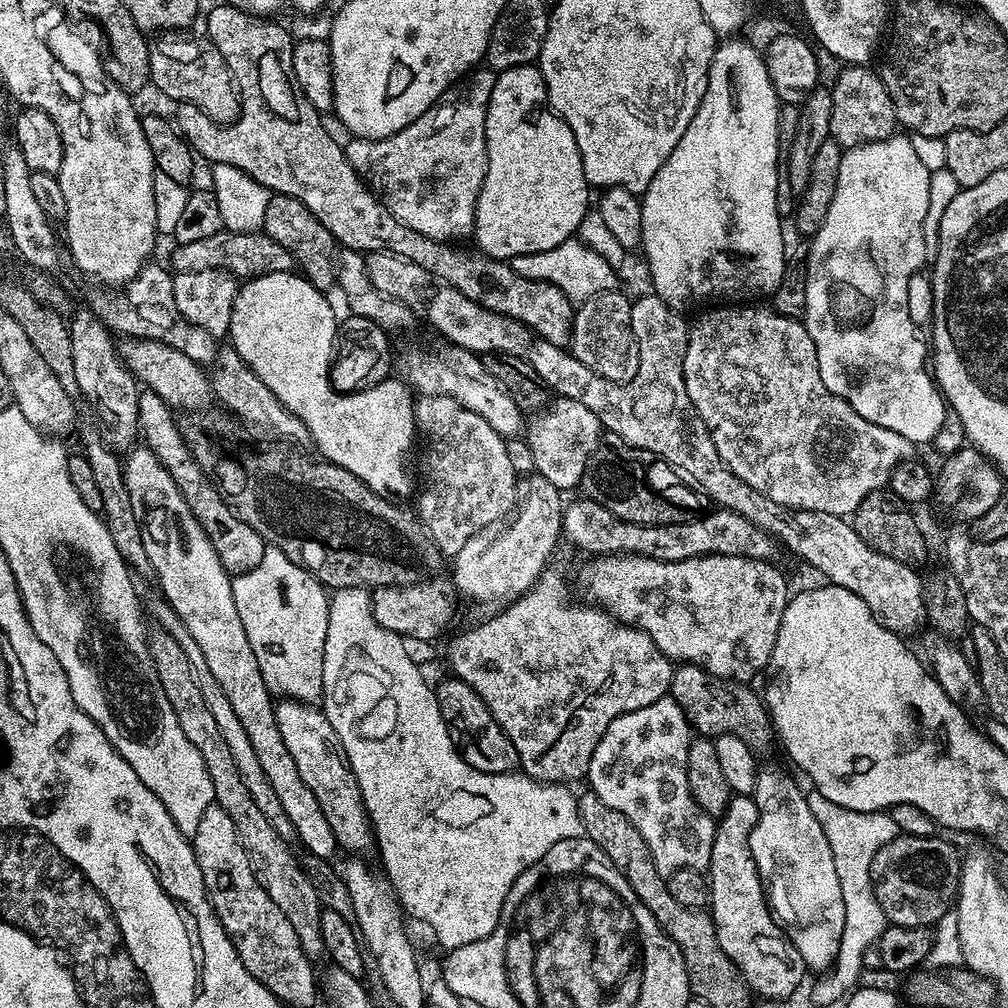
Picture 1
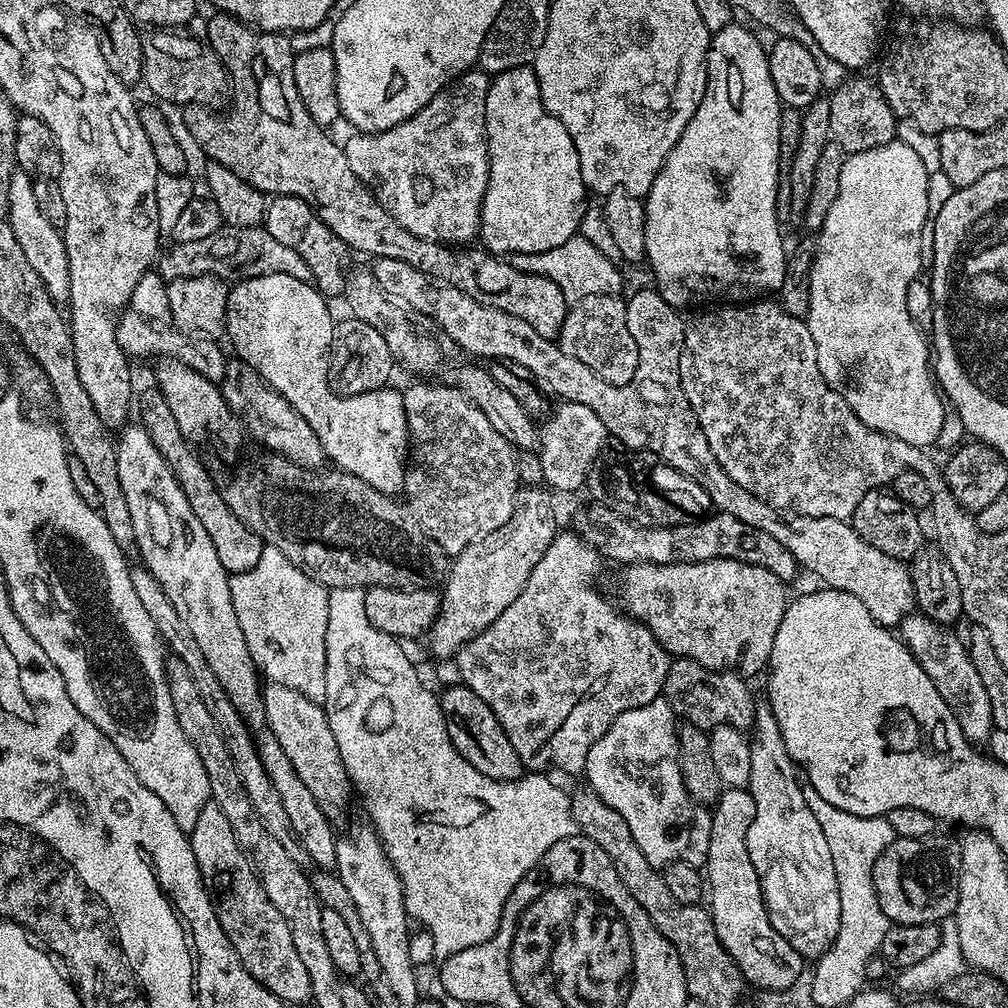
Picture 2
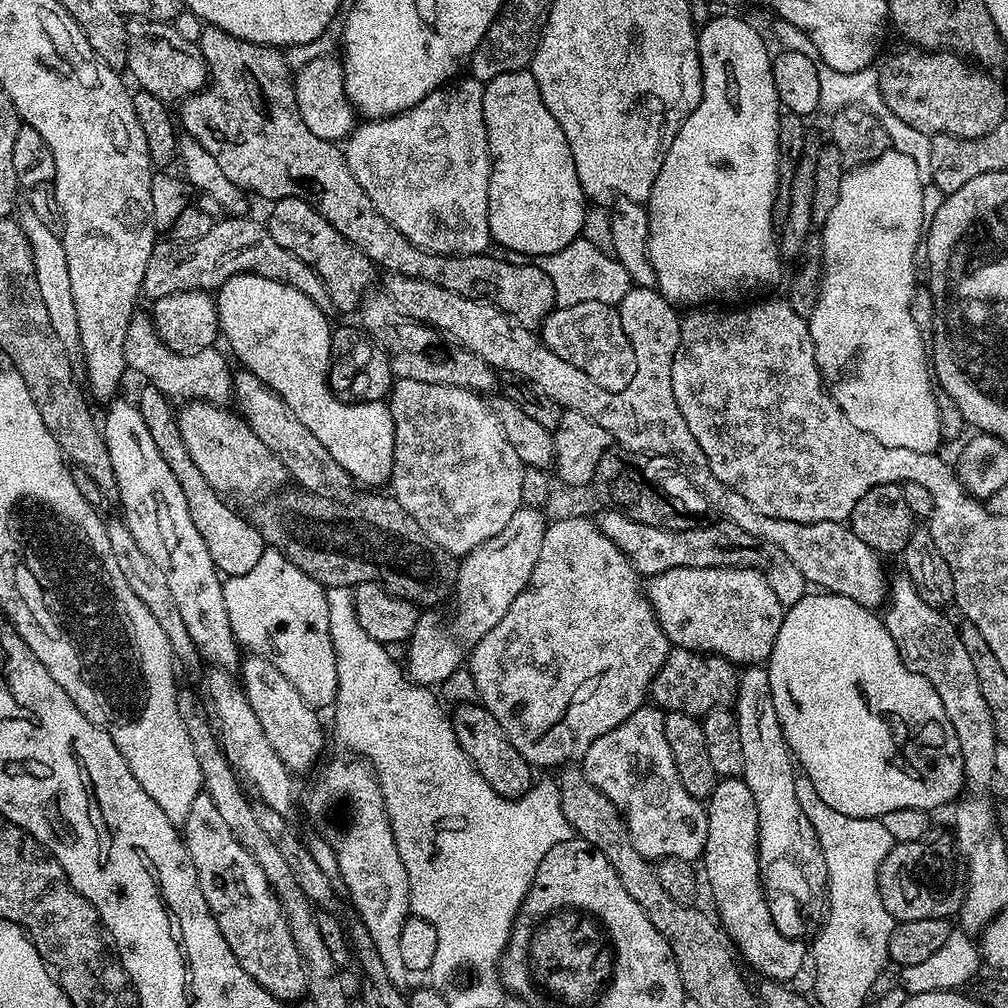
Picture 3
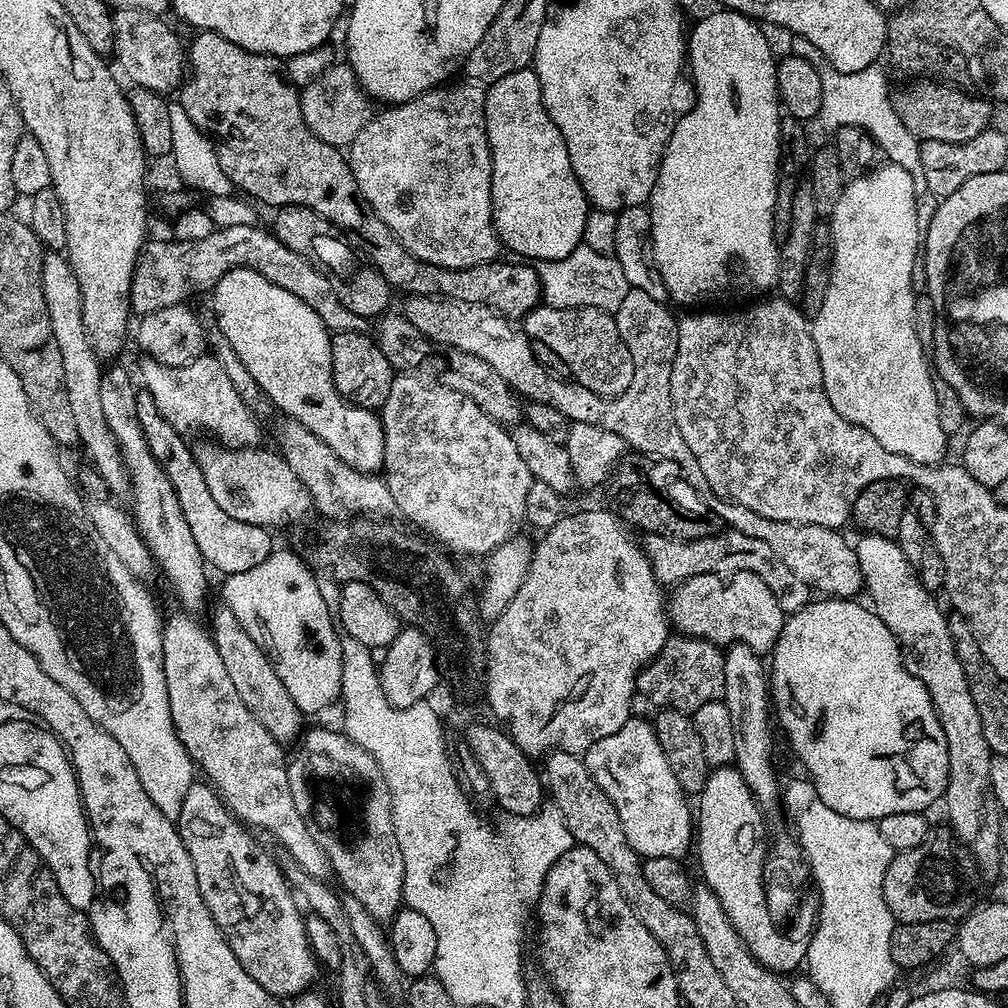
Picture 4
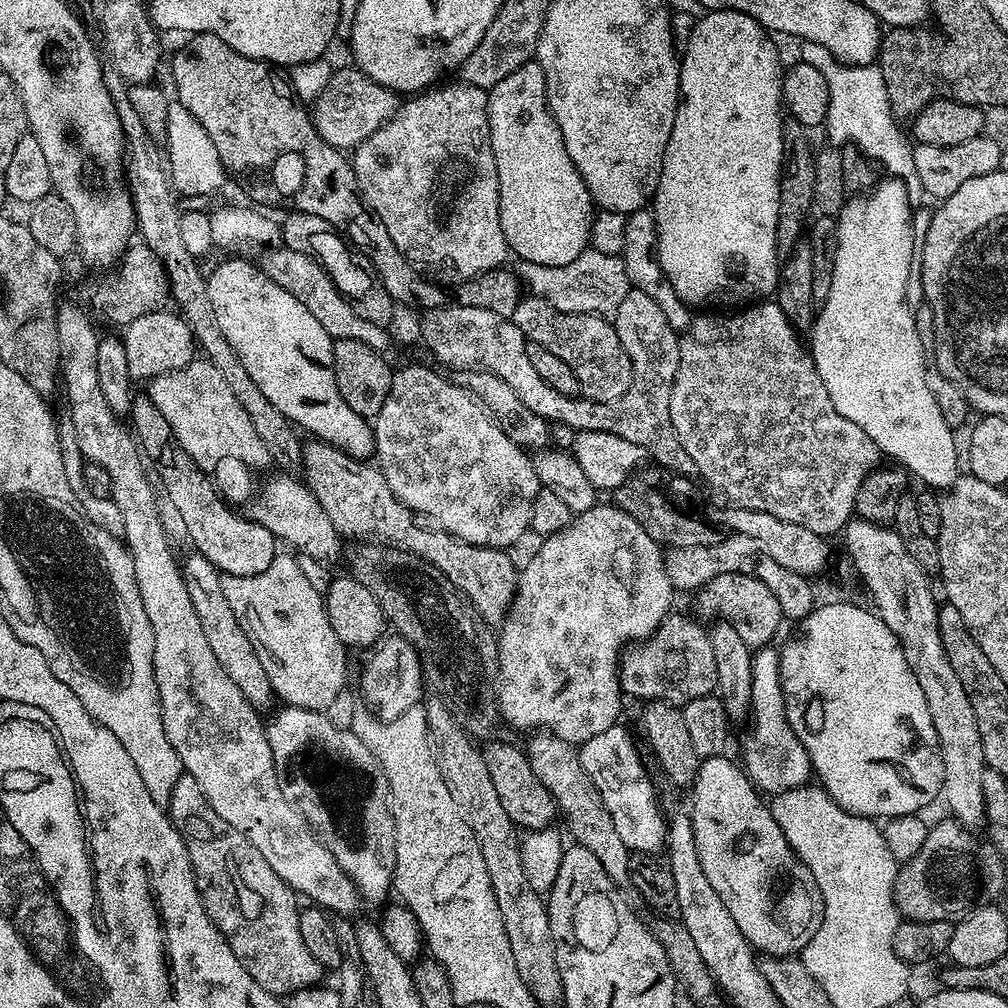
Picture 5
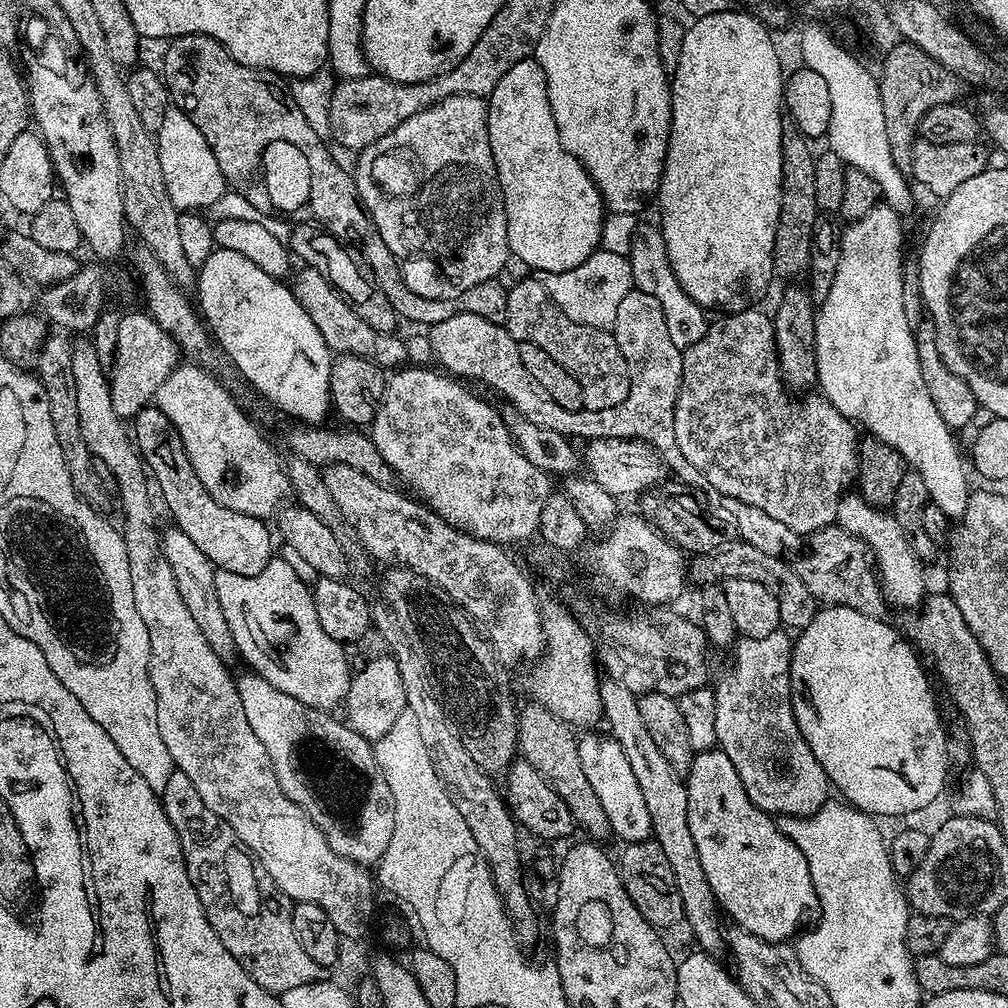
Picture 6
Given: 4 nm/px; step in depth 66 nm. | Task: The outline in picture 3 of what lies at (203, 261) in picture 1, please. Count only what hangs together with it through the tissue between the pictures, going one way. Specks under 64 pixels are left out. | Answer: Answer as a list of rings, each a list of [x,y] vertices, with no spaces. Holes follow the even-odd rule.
[[[217,219],[202,238],[193,241],[161,239],[152,247],[150,262],[146,262],[143,295],[149,296],[149,301],[155,302],[166,298],[168,294],[178,294],[186,290],[218,290],[230,278],[249,272],[294,286],[294,290],[302,290],[302,294],[306,294],[306,298],[310,298],[314,306],[318,306],[326,314],[331,313],[332,299],[315,270],[306,266],[302,258],[290,254],[290,250],[282,250],[282,246],[274,242],[261,221],[259,224],[256,220],[248,219]]]

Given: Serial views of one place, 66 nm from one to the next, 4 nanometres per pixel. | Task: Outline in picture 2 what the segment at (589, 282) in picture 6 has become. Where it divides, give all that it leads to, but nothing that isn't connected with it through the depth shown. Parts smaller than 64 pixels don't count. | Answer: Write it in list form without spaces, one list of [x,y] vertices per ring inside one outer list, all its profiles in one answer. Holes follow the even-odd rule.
[[[579,234],[562,242],[562,246],[554,246],[554,250],[542,250],[534,254],[511,253],[510,263],[523,272],[550,278],[550,282],[558,285],[558,290],[562,290],[564,299],[569,302],[590,298],[590,294],[615,296],[624,284],[619,270],[616,269],[617,261],[606,258],[606,254],[601,254],[592,243],[586,242],[586,238]]]

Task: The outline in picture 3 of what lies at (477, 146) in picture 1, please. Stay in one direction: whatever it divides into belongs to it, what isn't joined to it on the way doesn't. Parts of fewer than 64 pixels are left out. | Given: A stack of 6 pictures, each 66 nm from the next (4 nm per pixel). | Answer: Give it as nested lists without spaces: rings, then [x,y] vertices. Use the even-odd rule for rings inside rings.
[[[471,78],[460,79],[453,79],[443,88],[436,88],[426,98],[422,98],[422,102],[418,102],[412,108],[407,108],[405,112],[399,112],[397,116],[383,116],[381,120],[365,119],[363,122],[357,123],[347,137],[342,151],[350,166],[350,174],[354,174],[354,178],[358,178],[358,186],[362,186],[362,190],[366,190],[370,202],[378,210],[378,214],[382,214],[382,218],[386,218],[386,222],[390,222],[390,226],[394,226],[394,230],[402,233],[410,243],[427,252],[437,252],[443,256],[478,256],[487,253],[488,244],[493,243],[488,221],[488,183],[490,182],[492,157],[488,155],[486,122],[482,114],[484,84]]]

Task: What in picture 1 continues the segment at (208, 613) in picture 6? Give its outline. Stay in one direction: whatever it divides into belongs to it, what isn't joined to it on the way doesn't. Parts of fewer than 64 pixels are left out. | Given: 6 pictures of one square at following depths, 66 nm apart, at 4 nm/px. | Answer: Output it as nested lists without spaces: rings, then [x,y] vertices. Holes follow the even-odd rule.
[[[285,699],[277,703],[276,717],[282,742],[286,742],[286,750],[290,750],[298,766],[298,778],[302,778],[302,782],[310,786],[314,798],[318,798],[318,806],[322,806],[330,830],[334,830],[337,845],[341,849],[349,848],[352,851],[349,853],[364,854],[360,852],[374,844],[372,819],[368,817],[362,790],[334,726],[330,726],[326,714],[319,707],[301,704],[298,700]]]

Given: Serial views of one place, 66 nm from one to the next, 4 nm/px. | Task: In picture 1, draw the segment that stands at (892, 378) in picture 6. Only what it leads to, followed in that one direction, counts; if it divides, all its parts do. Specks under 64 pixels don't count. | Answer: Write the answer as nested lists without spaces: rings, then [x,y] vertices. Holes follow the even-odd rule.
[[[893,134],[884,140],[874,140],[869,144],[859,144],[857,148],[849,148],[844,152],[842,166],[838,166],[838,178],[834,190],[834,202],[830,202],[830,210],[826,214],[826,222],[811,237],[808,248],[808,277],[806,278],[806,310],[802,323],[808,329],[810,338],[818,354],[818,370],[822,374],[822,382],[826,382],[826,390],[830,390],[838,398],[842,398],[866,422],[874,422],[878,426],[886,426],[886,430],[894,430],[894,434],[902,434],[913,446],[931,445],[934,434],[938,434],[938,426],[942,426],[942,418],[946,411],[946,401],[926,363],[926,344],[920,341],[916,333],[916,324],[908,313],[908,287],[912,284],[912,275],[919,270],[924,258],[924,219],[926,218],[926,202],[930,202],[930,178],[932,173],[922,166],[922,158],[914,151],[911,139],[907,135]]]

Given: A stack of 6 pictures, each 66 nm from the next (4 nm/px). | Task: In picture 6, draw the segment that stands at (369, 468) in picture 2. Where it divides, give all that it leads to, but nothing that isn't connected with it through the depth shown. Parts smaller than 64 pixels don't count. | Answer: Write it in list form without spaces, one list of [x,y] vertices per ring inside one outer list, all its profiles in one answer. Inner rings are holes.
[[[216,248],[208,256],[205,256],[198,268],[198,275],[194,285],[196,296],[200,299],[198,302],[198,312],[202,317],[205,325],[210,329],[211,335],[214,337],[215,343],[218,345],[219,351],[228,355],[228,360],[244,375],[244,380],[256,392],[261,392],[274,407],[280,412],[285,412],[288,416],[297,416],[297,421],[303,422],[309,426],[320,426],[325,423],[324,420],[333,411],[332,395],[330,394],[330,374],[332,373],[332,361],[334,353],[326,346],[326,342],[322,338],[322,334],[318,330],[318,326],[314,326],[314,321],[310,319],[310,314],[306,314],[306,310],[302,310],[302,306],[298,302],[298,298],[292,293],[291,287],[285,283],[283,279],[266,274],[266,270],[262,270],[258,266],[254,266],[254,262],[250,262],[250,258],[246,258],[244,252],[238,250],[226,250],[225,248]]]

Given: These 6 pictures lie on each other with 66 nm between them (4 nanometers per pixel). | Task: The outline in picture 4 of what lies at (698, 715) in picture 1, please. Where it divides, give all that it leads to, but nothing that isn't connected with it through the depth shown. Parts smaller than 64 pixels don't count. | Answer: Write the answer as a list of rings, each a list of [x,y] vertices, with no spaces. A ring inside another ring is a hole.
[[[669,635],[662,650],[643,668],[636,678],[636,690],[657,709],[673,708],[694,713],[706,702],[724,699],[726,674],[724,652],[709,640],[693,640],[690,636]]]

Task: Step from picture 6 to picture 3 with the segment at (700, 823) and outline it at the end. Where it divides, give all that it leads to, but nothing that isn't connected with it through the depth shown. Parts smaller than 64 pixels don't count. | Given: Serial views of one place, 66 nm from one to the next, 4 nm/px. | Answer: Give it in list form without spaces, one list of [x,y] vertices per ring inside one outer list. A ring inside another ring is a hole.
[[[720,778],[716,781],[716,789],[708,796],[706,807],[708,825],[702,876],[708,879],[712,900],[720,911],[719,923],[727,939],[736,943],[735,951],[740,951],[745,962],[754,971],[761,972],[764,980],[792,982],[803,970],[804,964],[806,968],[806,944],[804,940],[783,936],[777,930],[770,918],[768,903],[764,901],[760,856],[756,852],[760,823],[754,794],[750,794],[750,786],[746,786],[742,778]]]

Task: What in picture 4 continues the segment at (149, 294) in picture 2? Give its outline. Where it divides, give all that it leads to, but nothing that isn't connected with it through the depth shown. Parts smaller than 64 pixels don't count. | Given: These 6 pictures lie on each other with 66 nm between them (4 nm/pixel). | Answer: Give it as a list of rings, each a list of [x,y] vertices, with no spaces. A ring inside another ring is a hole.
[[[202,355],[194,363],[181,368],[144,358],[140,364],[138,380],[143,391],[154,398],[158,414],[162,414],[162,418],[166,418],[166,422],[175,428],[209,428],[221,440],[218,441],[225,449],[248,449],[261,443],[260,428],[252,417],[255,416],[253,409],[247,408],[242,398],[238,398],[238,390],[234,390],[230,378],[226,378],[226,370],[222,370],[215,356]]]

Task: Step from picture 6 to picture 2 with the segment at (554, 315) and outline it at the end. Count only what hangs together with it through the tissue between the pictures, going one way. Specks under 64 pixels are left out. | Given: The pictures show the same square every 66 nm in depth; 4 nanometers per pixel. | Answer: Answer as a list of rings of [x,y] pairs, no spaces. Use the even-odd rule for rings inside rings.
[[[590,294],[590,298],[575,301],[562,322],[558,343],[562,351],[578,358],[598,378],[611,384],[624,384],[638,370],[638,346],[627,326],[627,306],[619,295]]]

